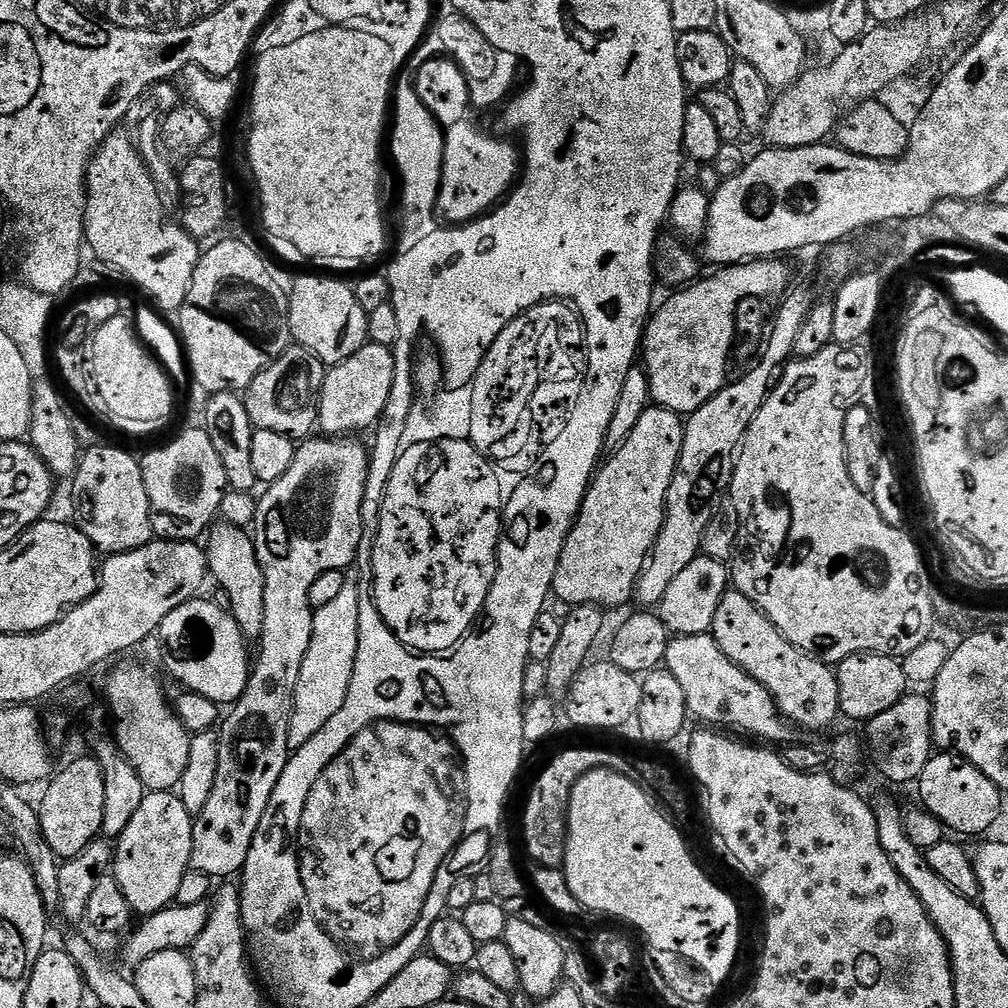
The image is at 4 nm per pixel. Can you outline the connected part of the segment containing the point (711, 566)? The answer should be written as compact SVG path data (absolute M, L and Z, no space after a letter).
M703 554L694 558L686 570L678 573L678 578L670 582L662 602L658 605L658 615L673 637L703 636L711 633L714 614L718 614L718 602L722 602L730 588L730 568L723 560L715 560Z

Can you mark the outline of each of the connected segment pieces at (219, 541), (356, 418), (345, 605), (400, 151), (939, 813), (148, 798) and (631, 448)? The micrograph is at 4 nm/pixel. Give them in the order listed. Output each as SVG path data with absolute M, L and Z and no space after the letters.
M217 523L207 537L208 571L211 579L230 596L230 611L238 622L245 640L259 641L266 622L266 582L258 562L255 539L245 529Z
M366 343L358 354L350 354L346 362L327 369L320 395L318 428L325 436L360 434L363 428L371 429L386 410L390 390L394 386L396 353L386 346Z
M352 578L345 579L341 592L328 605L312 614L310 650L298 674L298 686L292 703L292 717L288 731L288 747L295 750L306 746L346 702L350 678L354 674L354 658L358 654L358 606L362 585Z
M411 79L402 80L394 88L394 115L390 120L390 139L386 148L392 151L392 164L400 175L400 201L396 204L397 249L409 252L438 230L436 199L443 173L445 129L420 101L415 83Z
M947 750L934 754L926 762L918 781L920 787L919 803L934 818L938 818L944 824L949 833L961 832L964 836L980 836L992 828L992 823L1000 816L1000 807L1003 806L1001 788L978 766L974 766L966 758Z
M175 791L148 792L142 798L142 806L134 810L130 826L115 841L114 875L137 917L154 914L175 901L178 885L192 863L193 823L194 818Z
M650 406L642 414L642 418L638 418L638 426L634 426L630 438L626 438L623 446L599 465L596 475L592 477L592 483L588 485L588 493L584 496L578 518L566 538L566 546L562 546L562 558L558 558L558 570L552 583L555 599L560 599L567 606L598 604L605 610L611 610L633 599L644 563L651 556L654 542L664 525L670 482L682 454L684 425L681 413Z

